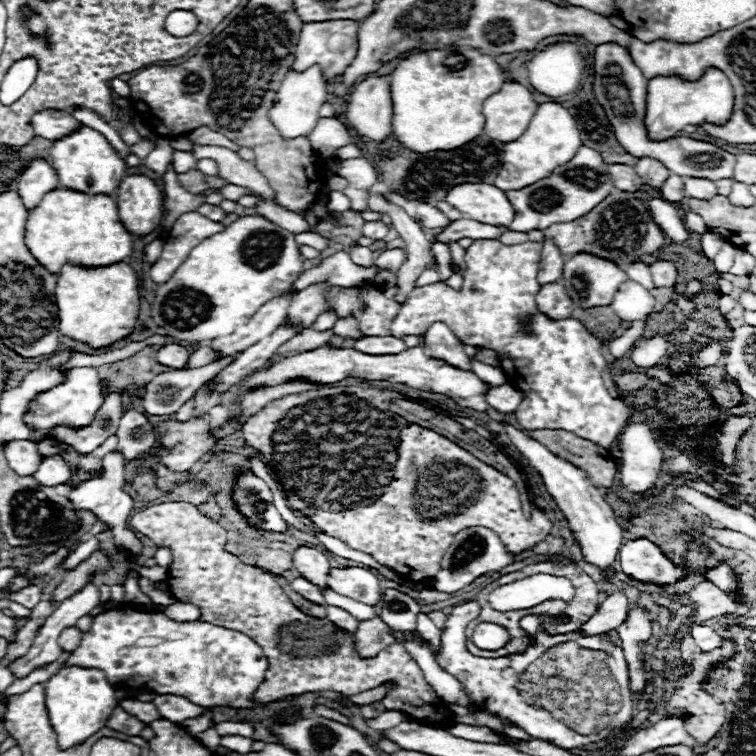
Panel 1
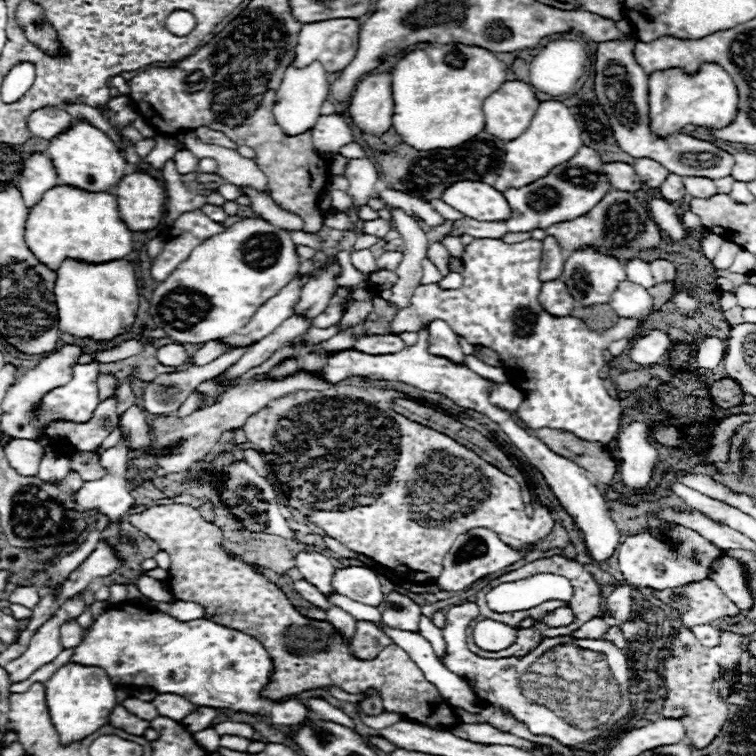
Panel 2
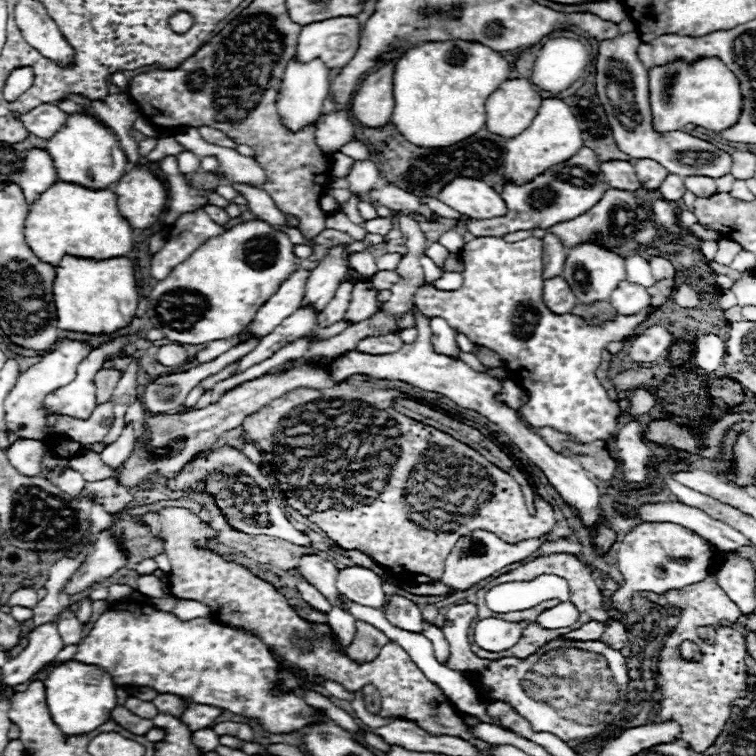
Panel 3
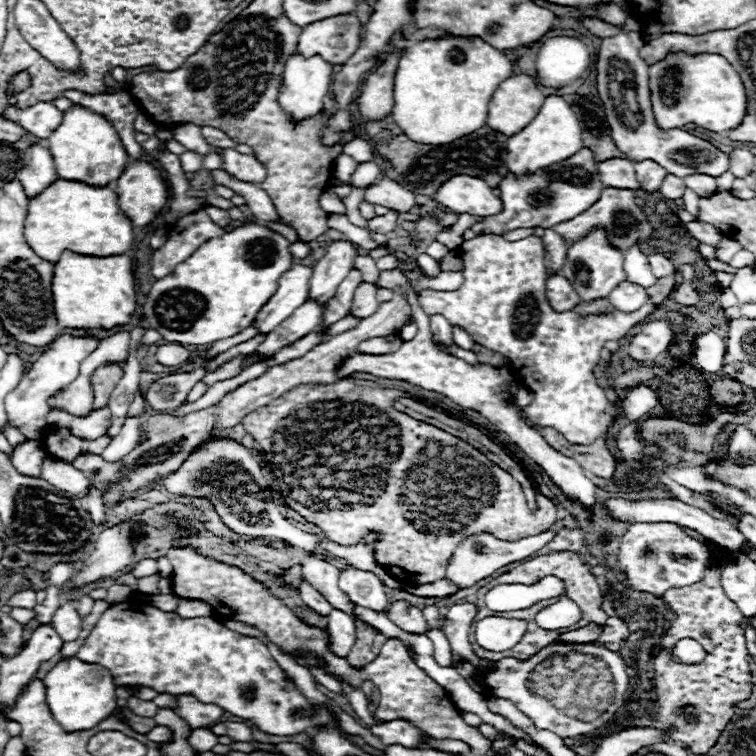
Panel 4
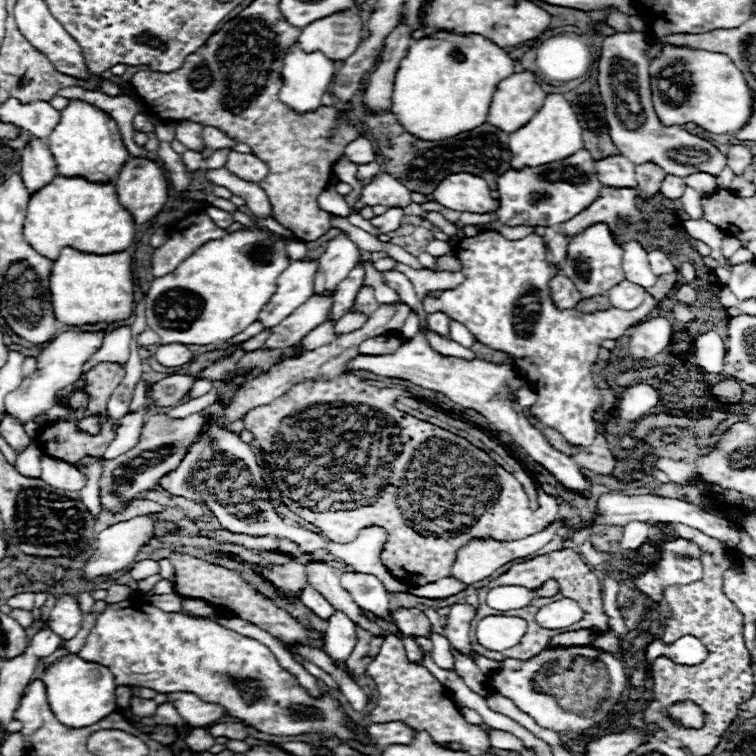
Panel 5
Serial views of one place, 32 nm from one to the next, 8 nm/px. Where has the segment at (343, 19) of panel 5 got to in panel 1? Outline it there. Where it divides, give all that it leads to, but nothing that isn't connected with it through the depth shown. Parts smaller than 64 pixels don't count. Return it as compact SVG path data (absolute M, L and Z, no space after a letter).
M326 20L326 22L308 22L302 28L300 42L296 48L296 60L292 70L302 72L314 64L322 68L324 82L330 84L332 80L340 78L342 72L352 64L356 56L356 42L358 42L358 22L354 20Z

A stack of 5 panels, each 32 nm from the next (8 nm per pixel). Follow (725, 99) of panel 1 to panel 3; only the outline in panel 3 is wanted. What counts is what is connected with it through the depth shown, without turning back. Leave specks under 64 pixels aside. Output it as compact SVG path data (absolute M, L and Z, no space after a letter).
M704 58L690 68L688 64L670 64L650 70L650 108L656 132L680 130L686 124L722 132L734 126L742 112L742 94L736 76L718 58Z

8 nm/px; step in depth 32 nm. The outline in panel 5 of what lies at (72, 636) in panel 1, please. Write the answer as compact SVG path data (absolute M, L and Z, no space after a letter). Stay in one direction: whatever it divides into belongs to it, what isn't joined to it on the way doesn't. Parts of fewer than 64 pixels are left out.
M64 594L64 596L58 600L56 608L52 610L50 620L48 620L48 626L50 626L60 638L72 640L72 638L78 634L78 630L80 630L82 618L84 618L84 614L80 612L76 598Z

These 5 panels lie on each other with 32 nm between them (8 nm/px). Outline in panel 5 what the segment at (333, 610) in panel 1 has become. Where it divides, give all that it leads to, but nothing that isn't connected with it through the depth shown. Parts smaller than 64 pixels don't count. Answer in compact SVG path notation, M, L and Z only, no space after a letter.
M334 612L334 616L328 618L328 628L326 628L326 640L324 640L324 650L334 658L334 660L348 660L354 644L356 644L356 624L344 614L344 612Z

